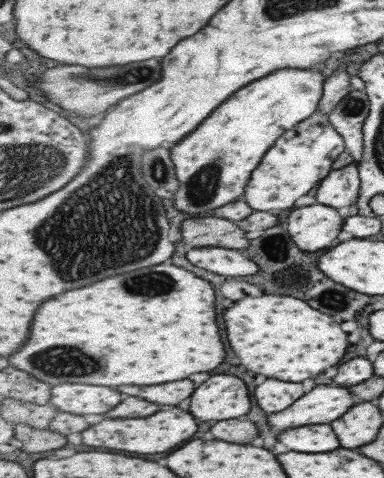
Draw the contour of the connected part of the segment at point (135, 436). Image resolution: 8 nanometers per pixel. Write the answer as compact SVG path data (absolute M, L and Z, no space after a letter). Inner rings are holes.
M177 407L173 411L159 411L157 415L151 415L147 419L105 419L83 433L83 443L133 453L165 453L169 449L175 449L175 445L179 447L181 443L189 441L195 433L197 433L195 417Z

